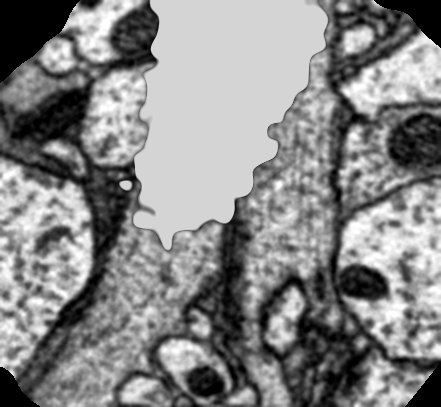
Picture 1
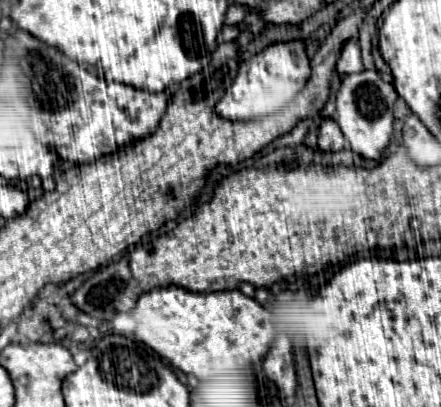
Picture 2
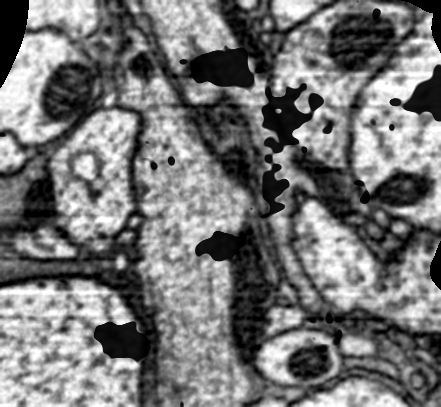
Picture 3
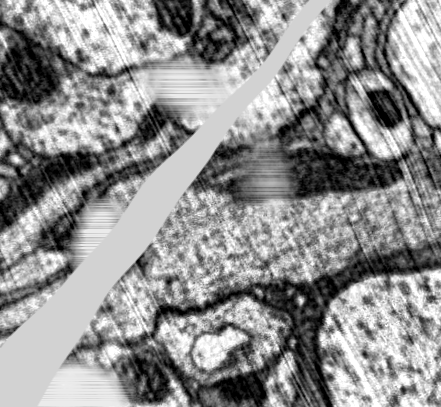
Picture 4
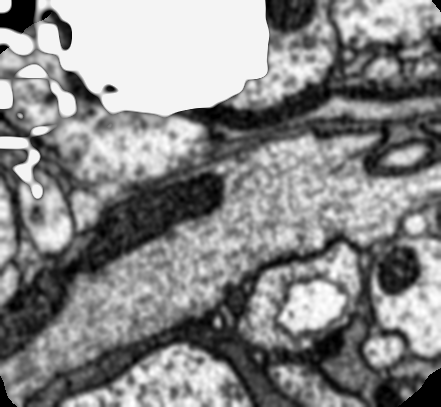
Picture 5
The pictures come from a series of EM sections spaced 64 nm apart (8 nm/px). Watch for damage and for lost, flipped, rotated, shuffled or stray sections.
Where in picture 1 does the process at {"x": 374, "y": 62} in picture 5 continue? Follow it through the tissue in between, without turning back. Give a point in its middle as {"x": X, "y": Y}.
{"x": 357, "y": 39}

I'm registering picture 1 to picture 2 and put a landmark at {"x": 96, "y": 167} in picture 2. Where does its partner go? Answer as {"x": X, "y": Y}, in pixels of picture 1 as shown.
{"x": 327, "y": 129}

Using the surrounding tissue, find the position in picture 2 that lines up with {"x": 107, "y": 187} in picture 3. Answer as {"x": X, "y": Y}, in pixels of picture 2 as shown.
{"x": 216, "y": 318}

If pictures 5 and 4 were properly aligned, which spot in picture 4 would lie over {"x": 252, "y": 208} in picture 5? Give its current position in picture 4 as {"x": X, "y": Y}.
{"x": 211, "y": 237}

